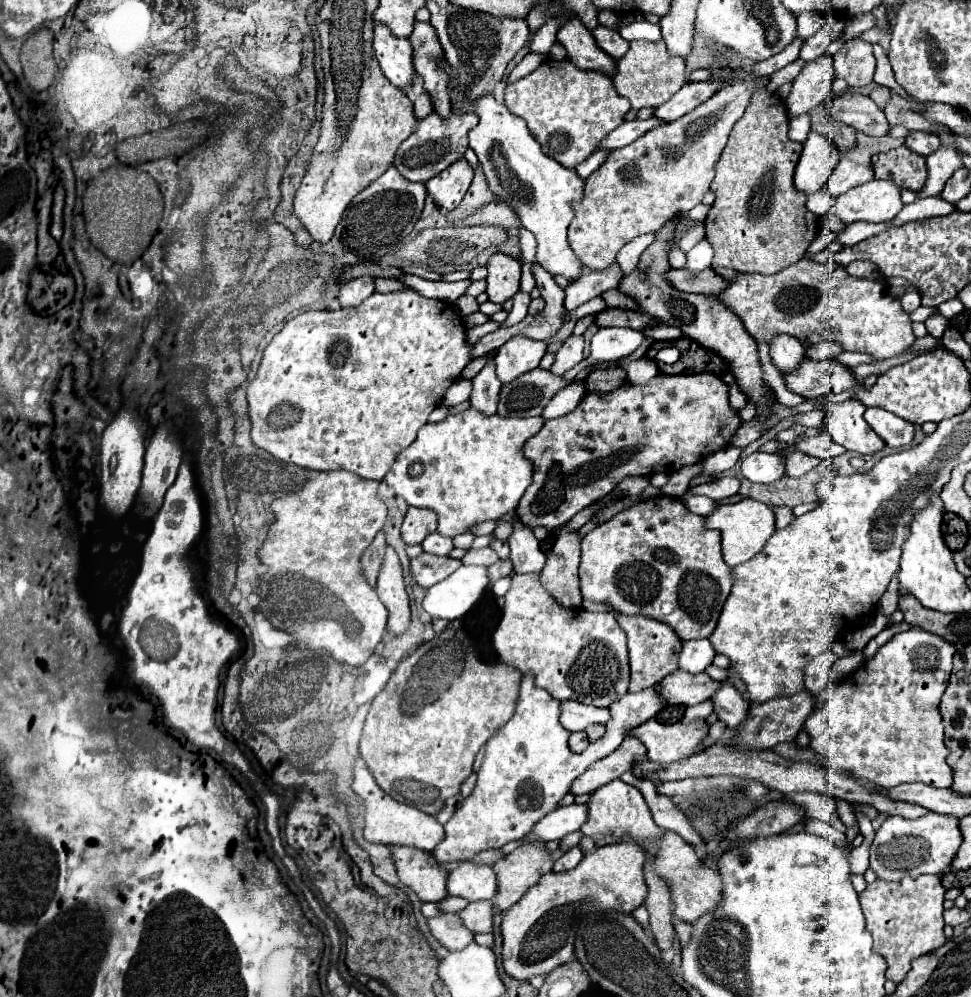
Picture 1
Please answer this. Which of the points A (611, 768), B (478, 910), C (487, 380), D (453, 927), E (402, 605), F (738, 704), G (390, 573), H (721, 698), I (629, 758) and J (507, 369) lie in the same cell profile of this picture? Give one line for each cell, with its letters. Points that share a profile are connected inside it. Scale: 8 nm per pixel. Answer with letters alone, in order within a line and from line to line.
A I
B
C
D
E G
F H
J

